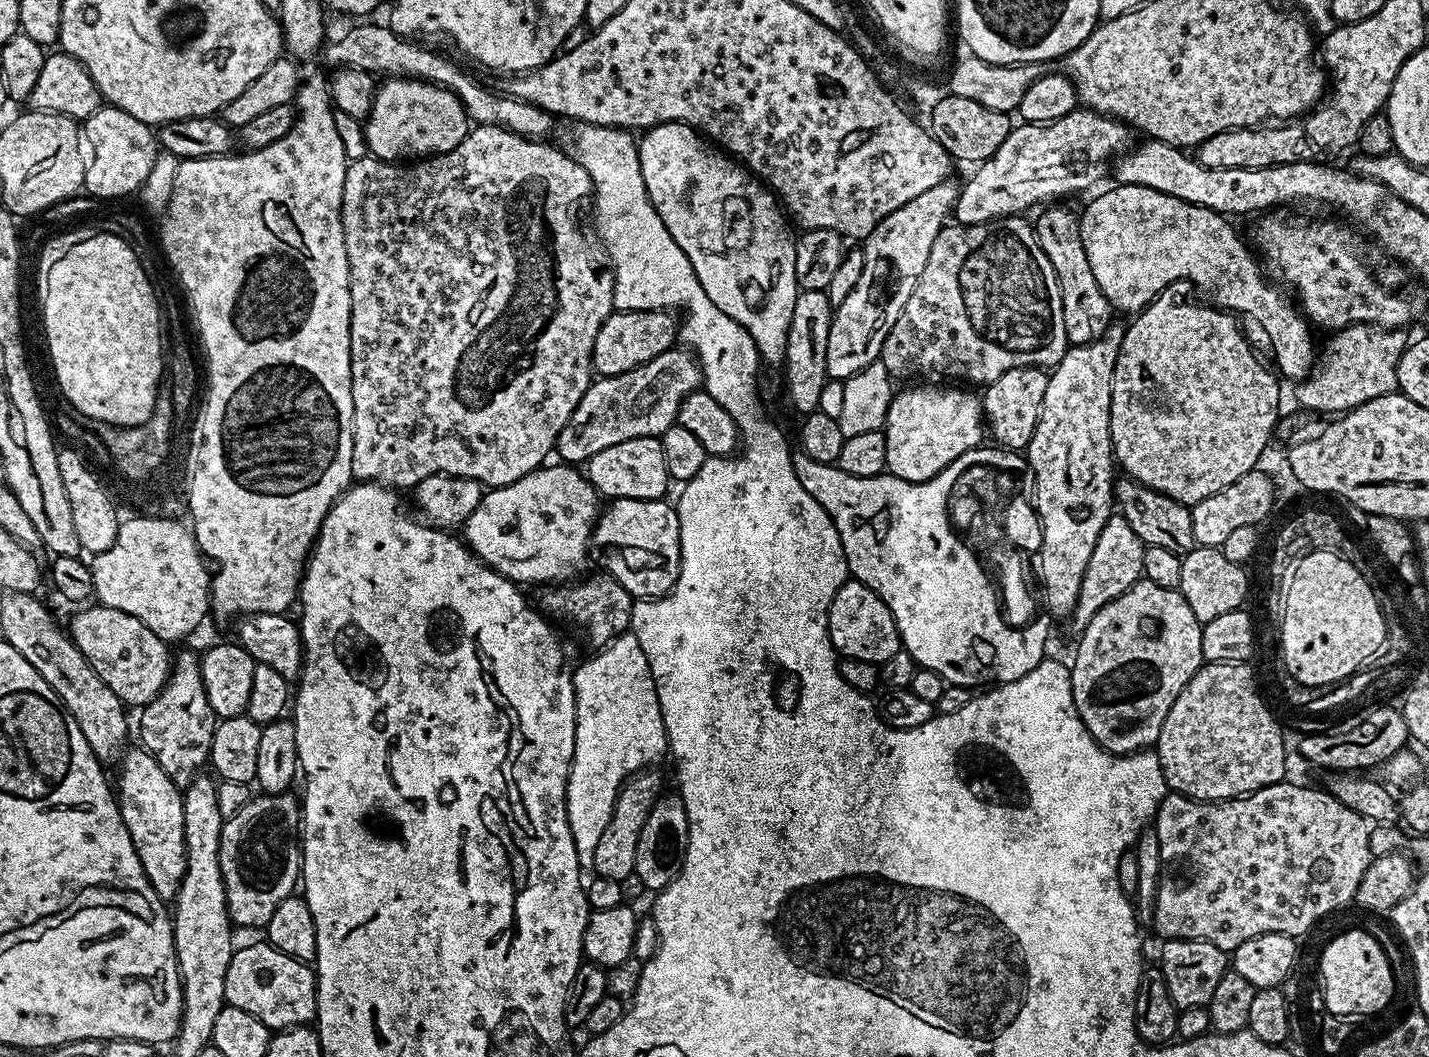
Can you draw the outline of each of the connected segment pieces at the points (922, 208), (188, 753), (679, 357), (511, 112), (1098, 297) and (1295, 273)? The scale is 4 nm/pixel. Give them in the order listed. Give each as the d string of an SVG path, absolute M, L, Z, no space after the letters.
M952 178L943 180L931 190L918 194L918 198L910 198L906 206L894 210L894 214L886 214L886 218L882 218L880 225L863 241L862 278L858 278L858 286L854 286L854 290L846 294L843 302L835 305L832 314L830 338L826 342L826 370L831 379L846 381L866 366L879 361L880 351L886 342L886 334L890 334L894 322L898 322L906 306L906 298L914 294L914 286L926 267L926 258L930 258L930 249L934 247L934 238L938 238L938 234L946 227L956 211L961 185L955 184L954 181Z
M192 652L175 653L170 664L168 681L150 703L143 705L139 743L170 774L177 786L186 786L209 763L212 739L218 717L212 713L206 690L202 686L200 656Z
M680 346L669 348L634 370L626 370L626 374L593 379L586 394L582 394L582 402L578 402L574 414L570 414L570 422L562 426L555 455L565 464L584 466L598 450L606 450L606 446L618 446L618 442L630 442L630 438L658 438L676 423L678 406L701 384L699 360Z
M372 22L357 23L360 25L350 29L341 40L334 41L332 45L329 43L323 49L322 56L325 56L332 66L361 68L373 74L385 72L383 75L388 78L419 78L428 81L429 84L439 84L442 88L449 88L468 111L469 121L473 125L502 126L519 136L527 136L530 140L544 140L551 137L548 136L552 132L552 123L554 123L551 112L542 110L530 102L522 102L513 96L501 94L499 91L491 92L486 85L479 84L474 77L467 76L454 61L447 60L446 57L416 44L420 42L399 36L383 23L380 23L381 25L368 23Z
M1060 206L1045 207L1045 212L1034 220L1036 237L1046 258L1050 258L1058 278L1062 294L1062 322L1066 326L1068 343L1072 346L1089 344L1099 340L1109 324L1113 323L1114 309L1108 303L1106 294L1102 294L1102 286L1098 286L1094 279L1094 270L1090 270L1090 258L1086 258L1086 246L1082 242L1079 215L1068 208L1056 207Z
M1264 214L1255 221L1256 240L1264 247L1263 259L1276 264L1277 274L1296 291L1301 313L1317 329L1339 330L1358 323L1384 328L1408 326L1412 320L1411 302L1376 284L1360 257L1359 246L1352 241L1351 227L1343 223L1307 224L1304 220L1283 220L1276 215L1280 214Z

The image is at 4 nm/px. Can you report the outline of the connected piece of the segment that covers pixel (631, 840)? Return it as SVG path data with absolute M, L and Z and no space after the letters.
M641 770L635 773L621 787L614 806L614 814L610 818L610 826L606 826L594 853L592 872L595 875L620 881L635 873L638 834L642 834L642 826L646 826L646 818L650 814L654 802L665 791L663 778L652 771L656 770Z

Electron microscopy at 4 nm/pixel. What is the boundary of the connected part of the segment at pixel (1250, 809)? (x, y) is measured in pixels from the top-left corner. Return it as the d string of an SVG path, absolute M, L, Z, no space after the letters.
M1288 783L1271 784L1262 790L1252 792L1248 796L1239 796L1236 800L1201 802L1191 800L1189 796L1184 796L1181 792L1173 791L1169 791L1165 795L1164 801L1158 806L1154 821L1159 842L1163 846L1164 857L1168 860L1174 857L1196 862L1196 874L1189 886L1182 888L1179 888L1177 882L1168 876L1161 879L1156 895L1156 909L1152 915L1152 924L1160 938L1214 942L1214 946L1218 946L1223 952L1231 954L1235 948L1242 946L1242 942L1246 942L1258 934L1284 933L1293 938L1300 938L1300 935L1306 933L1316 921L1346 907L1347 904L1351 905L1355 901L1358 882L1362 882L1362 874L1366 874L1366 866L1370 866L1374 855L1370 846L1372 833L1369 821L1354 810L1350 810L1350 806L1342 806L1342 802L1338 802L1338 798L1334 798L1323 787L1307 788L1304 784Z

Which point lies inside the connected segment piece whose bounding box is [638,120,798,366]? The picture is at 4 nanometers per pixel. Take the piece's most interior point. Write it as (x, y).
(733, 231)

